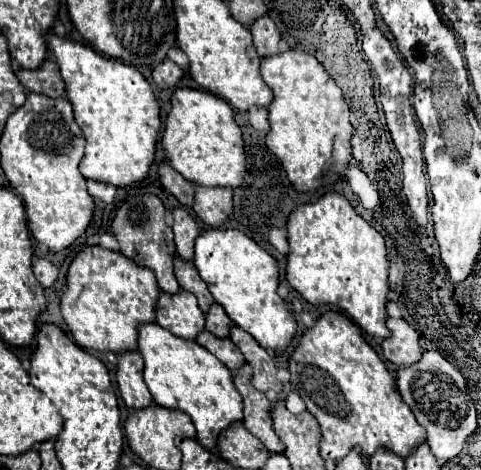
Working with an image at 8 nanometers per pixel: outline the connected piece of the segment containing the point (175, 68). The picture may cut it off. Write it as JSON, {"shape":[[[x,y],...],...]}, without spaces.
{"shape":[[[163,59],[159,65],[153,67],[153,81],[161,89],[173,89],[177,85],[177,81],[181,79],[181,75],[183,75],[183,69],[169,59]]]}

